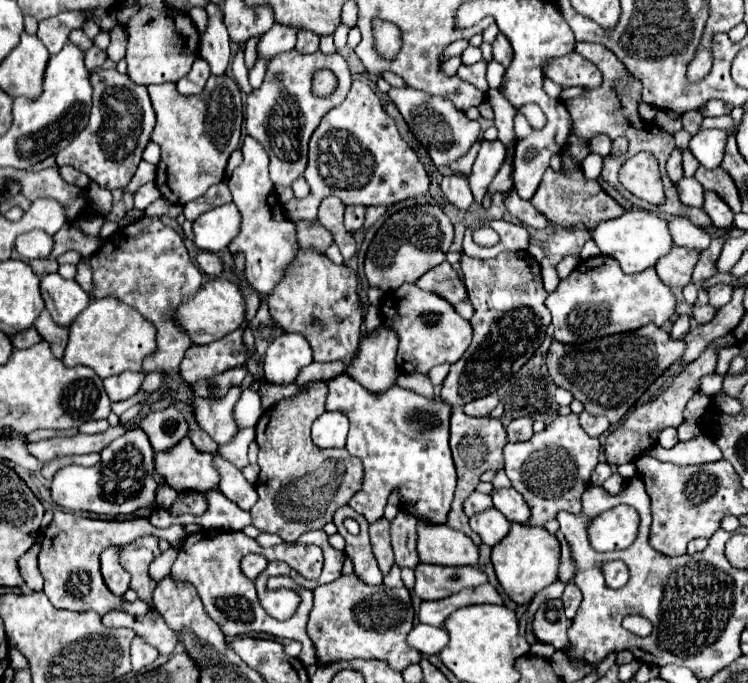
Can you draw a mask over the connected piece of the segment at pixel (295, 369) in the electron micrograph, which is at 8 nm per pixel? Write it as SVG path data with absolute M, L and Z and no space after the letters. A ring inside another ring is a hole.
M282 334L266 352L264 376L272 384L292 384L298 372L312 362L312 350L304 336Z

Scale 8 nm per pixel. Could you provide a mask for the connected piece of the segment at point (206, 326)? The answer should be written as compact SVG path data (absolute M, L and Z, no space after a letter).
M214 278L206 282L200 288L200 292L192 300L182 304L180 310L176 312L176 320L180 322L182 328L188 330L190 340L194 344L210 344L212 340L224 338L226 334L240 328L244 318L246 318L246 300L240 292L240 286L226 278Z

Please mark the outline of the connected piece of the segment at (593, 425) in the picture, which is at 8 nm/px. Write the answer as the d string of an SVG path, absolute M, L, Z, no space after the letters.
M586 410L580 414L580 424L582 424L582 428L584 428L590 436L594 436L594 438L598 438L600 434L604 434L604 432L610 428L606 416L592 416L592 414L588 414Z

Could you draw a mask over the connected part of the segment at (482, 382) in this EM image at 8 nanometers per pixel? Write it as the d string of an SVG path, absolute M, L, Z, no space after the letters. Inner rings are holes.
M528 250L502 252L498 258L492 260L480 260L462 254L460 266L462 266L468 298L474 306L474 316L470 318L470 324L474 328L474 340L466 350L464 358L460 358L456 364L450 366L450 372L442 384L440 396L444 396L444 400L454 408L484 398L488 394L494 394L500 386L504 386L536 354L538 346L546 336L546 326L550 324L550 312L544 306L548 292L542 286L540 264L534 260L534 256L530 256Z

